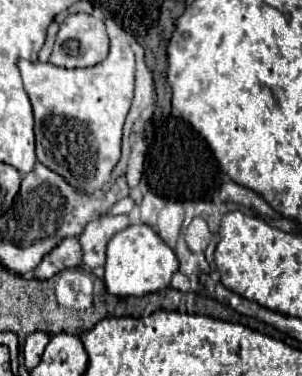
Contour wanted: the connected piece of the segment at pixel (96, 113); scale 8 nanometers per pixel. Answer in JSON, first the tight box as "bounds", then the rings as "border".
{"bounds":[18,20,134,194],"border":[[[106,20],[110,42],[110,52],[104,62],[92,66],[92,68],[58,68],[50,62],[28,62],[20,60],[18,68],[24,78],[26,94],[34,108],[34,132],[36,132],[36,156],[38,160],[48,166],[52,172],[60,174],[70,186],[76,186],[80,194],[100,194],[104,184],[110,182],[112,170],[116,168],[120,160],[120,140],[122,140],[122,126],[124,118],[130,110],[132,102],[132,88],[134,88],[134,54],[128,44],[126,32],[112,20]]]}

